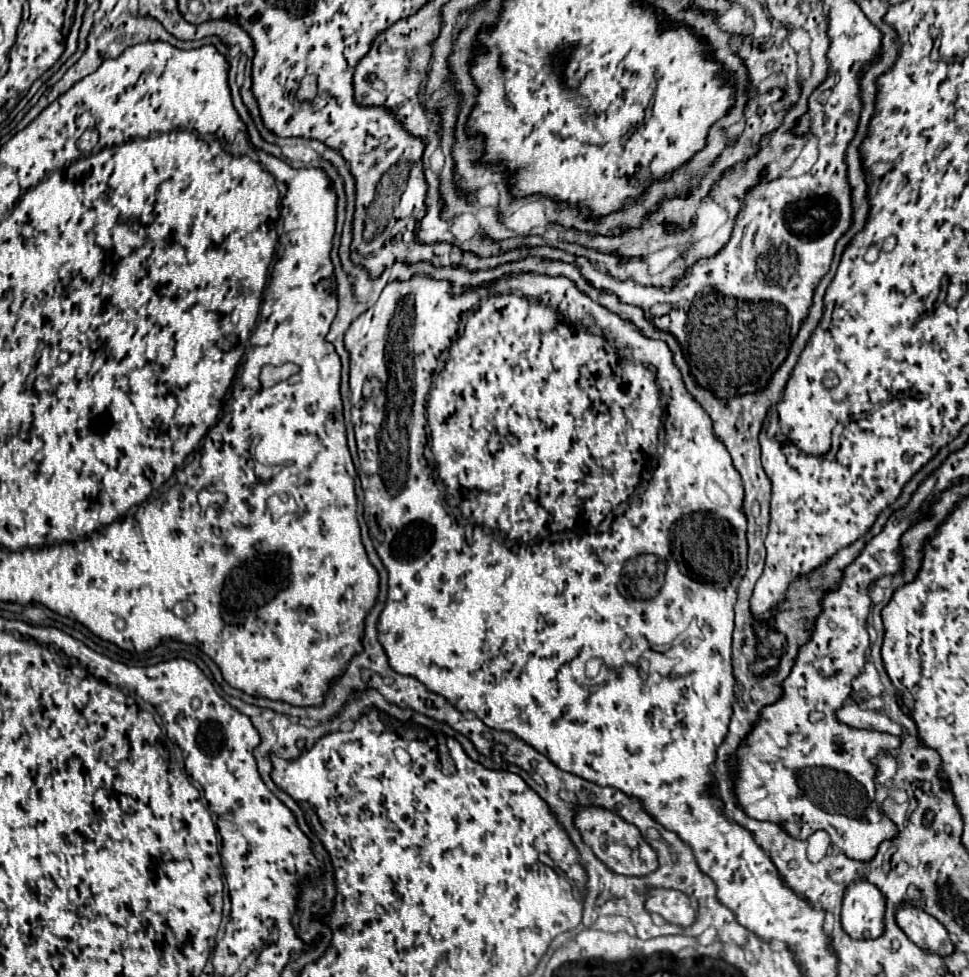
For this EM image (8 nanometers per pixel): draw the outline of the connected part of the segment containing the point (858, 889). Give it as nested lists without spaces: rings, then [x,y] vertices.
[[[853,882],[843,894],[843,930],[857,940],[877,938],[883,932],[883,910],[885,900],[871,882]]]

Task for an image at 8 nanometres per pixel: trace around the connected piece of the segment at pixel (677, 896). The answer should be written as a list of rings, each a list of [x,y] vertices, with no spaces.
[[[649,890],[645,910],[661,914],[667,922],[689,926],[695,920],[695,910],[689,906],[689,898],[679,890]]]

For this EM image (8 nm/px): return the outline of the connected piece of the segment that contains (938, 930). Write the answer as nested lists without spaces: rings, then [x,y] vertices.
[[[905,902],[905,906],[897,906],[895,920],[897,926],[907,934],[907,938],[919,948],[935,952],[939,956],[947,956],[953,952],[953,944],[945,926],[941,926],[933,916],[925,914],[921,908]]]

